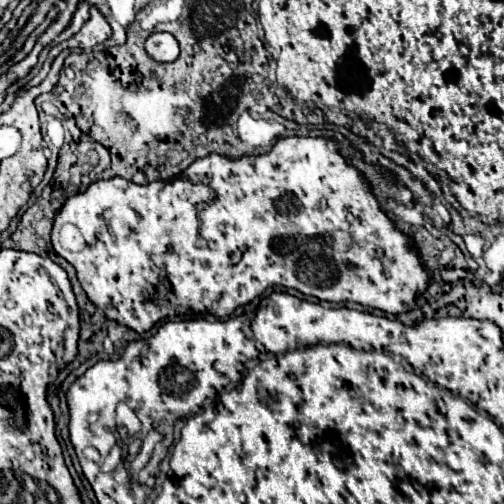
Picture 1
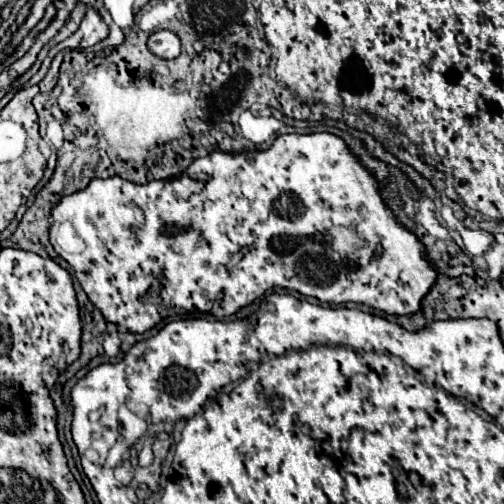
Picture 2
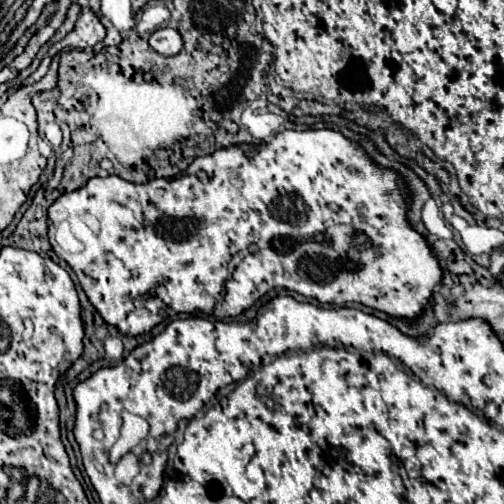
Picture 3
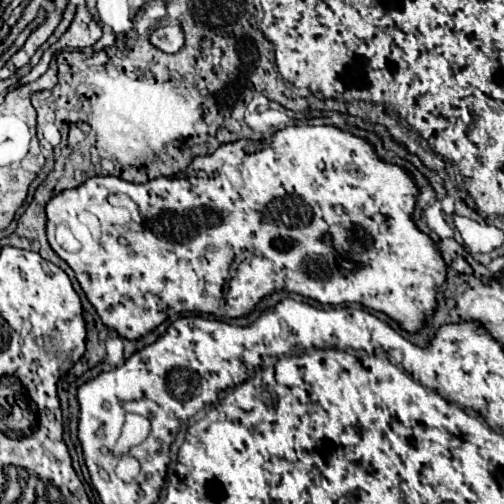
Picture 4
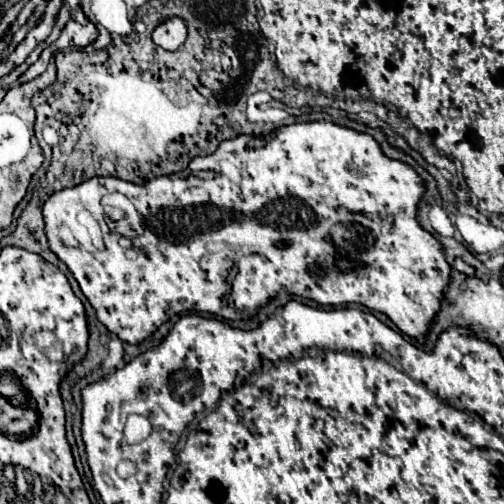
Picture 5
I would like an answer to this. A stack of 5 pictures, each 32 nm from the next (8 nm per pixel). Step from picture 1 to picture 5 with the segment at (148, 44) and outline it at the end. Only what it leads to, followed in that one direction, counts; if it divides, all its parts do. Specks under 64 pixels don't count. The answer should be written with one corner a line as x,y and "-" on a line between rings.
172,18
172,20
166,20
164,24
160,24
154,32
152,32
152,40
156,46
168,50
168,52
174,52
178,50
184,40
186,40
186,26
180,18

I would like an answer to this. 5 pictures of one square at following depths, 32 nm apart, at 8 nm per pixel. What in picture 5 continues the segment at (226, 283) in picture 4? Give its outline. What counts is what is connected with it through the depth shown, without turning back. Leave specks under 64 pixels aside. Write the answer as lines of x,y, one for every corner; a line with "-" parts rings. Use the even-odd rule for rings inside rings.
306,122
306,124
290,124
290,126
284,126
284,128
276,130
270,138
264,140
264,144
260,144
260,138
252,138
252,142
250,142
250,136
236,136
234,140
224,140
224,142
220,142
220,146
214,154
194,158
188,164
184,174
160,176
160,178
148,180
146,184
132,184
132,182
124,182
124,180
114,178
114,176
90,178
90,180
86,180
86,182
82,182
74,188
54,192
44,204
44,220
46,220
46,236
48,236
50,250
70,268
70,272
78,280
82,292
86,294
88,302
94,306
94,310
98,314
98,320
110,332
118,334
120,340
126,340
130,344
138,344
138,342
146,340
158,326
168,322
170,316
174,316
182,310
188,310
188,308
192,308
192,312
208,312
208,314
230,318
230,320
250,318
256,312
254,310
256,306
266,304
268,298
272,298
274,294
278,294
282,290
286,290
288,294
298,294
302,298
316,300
318,304
338,306
338,304
358,302
358,304
364,304
366,308
376,308
376,312
386,314
404,334
408,334
408,336
422,342
428,328
430,328
432,318
440,310
442,290
450,282
450,266
444,258
444,250
442,250
440,242
432,234
422,230
418,220
416,220
418,200
420,200
422,194
424,194
424,186
420,182
420,176
408,164
386,158
372,136
358,134
350,128
342,128
342,126
332,124
332,122
-
110,192
120,192
120,194
128,196
134,202
140,216
142,216
144,234
142,236
130,236
130,242
132,242
130,250
122,248
118,244
118,234
112,232
104,221
104,206
100,204
100,200
102,200
104,194
110,194
-
62,228
68,228
72,232
78,246
68,246
60,240
60,230

